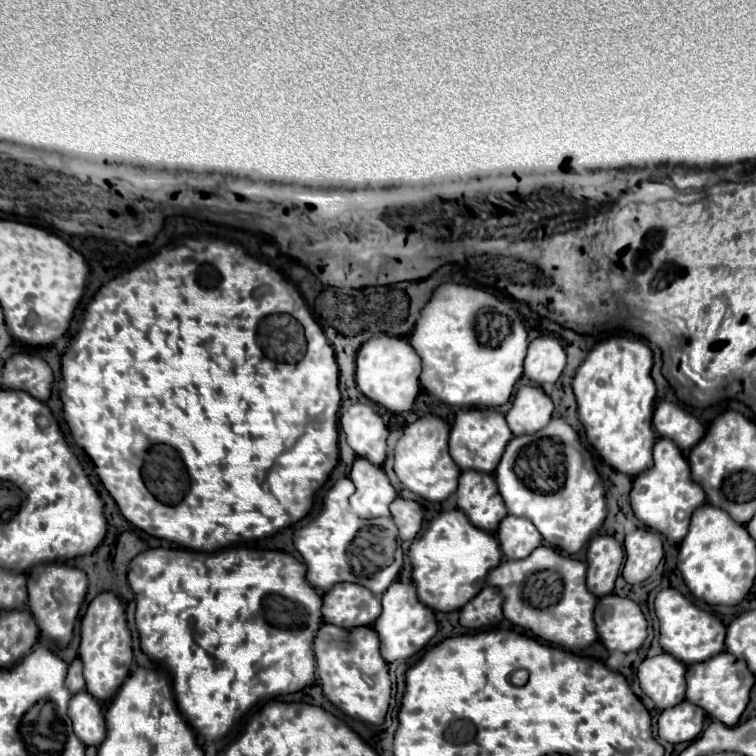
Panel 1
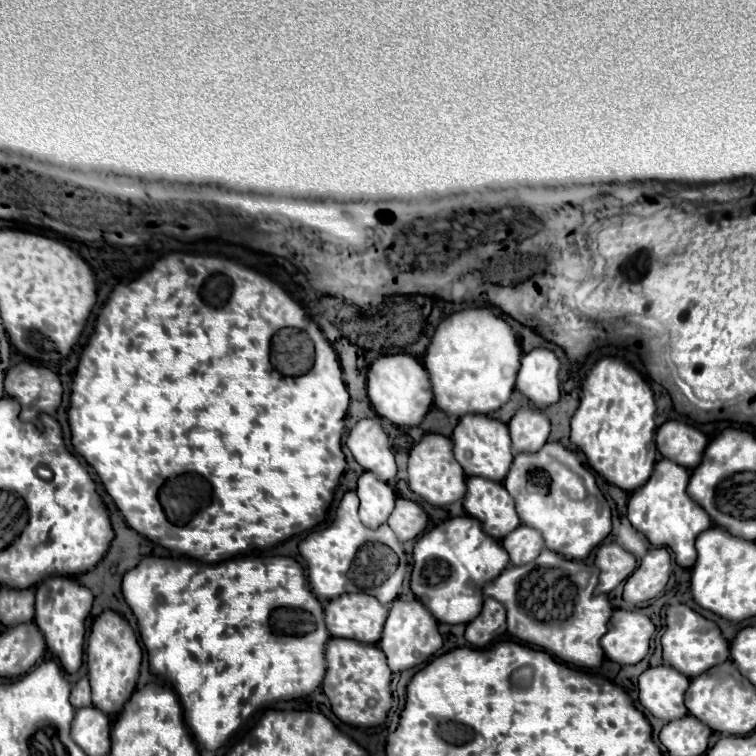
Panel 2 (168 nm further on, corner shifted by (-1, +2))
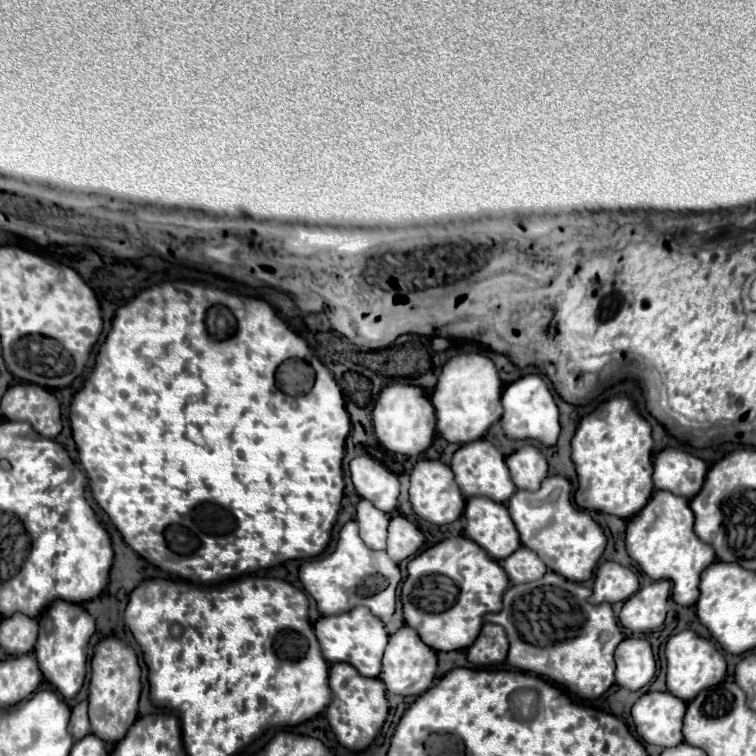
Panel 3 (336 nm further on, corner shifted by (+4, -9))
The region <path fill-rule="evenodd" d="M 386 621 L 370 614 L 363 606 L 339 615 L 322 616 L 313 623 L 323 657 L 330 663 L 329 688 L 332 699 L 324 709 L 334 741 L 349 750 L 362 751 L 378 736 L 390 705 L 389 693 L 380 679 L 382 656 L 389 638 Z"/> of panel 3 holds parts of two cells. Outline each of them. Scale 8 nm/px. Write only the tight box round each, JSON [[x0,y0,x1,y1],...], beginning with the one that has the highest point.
[[313,606,389,677],[323,662,390,751]]

